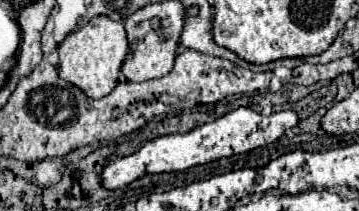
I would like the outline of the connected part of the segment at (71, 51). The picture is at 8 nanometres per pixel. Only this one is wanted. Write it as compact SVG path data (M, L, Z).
M95 16L83 28L67 34L57 50L59 50L59 78L75 84L89 98L103 98L115 88L121 64L127 54L125 28L121 22L115 22L107 16Z

